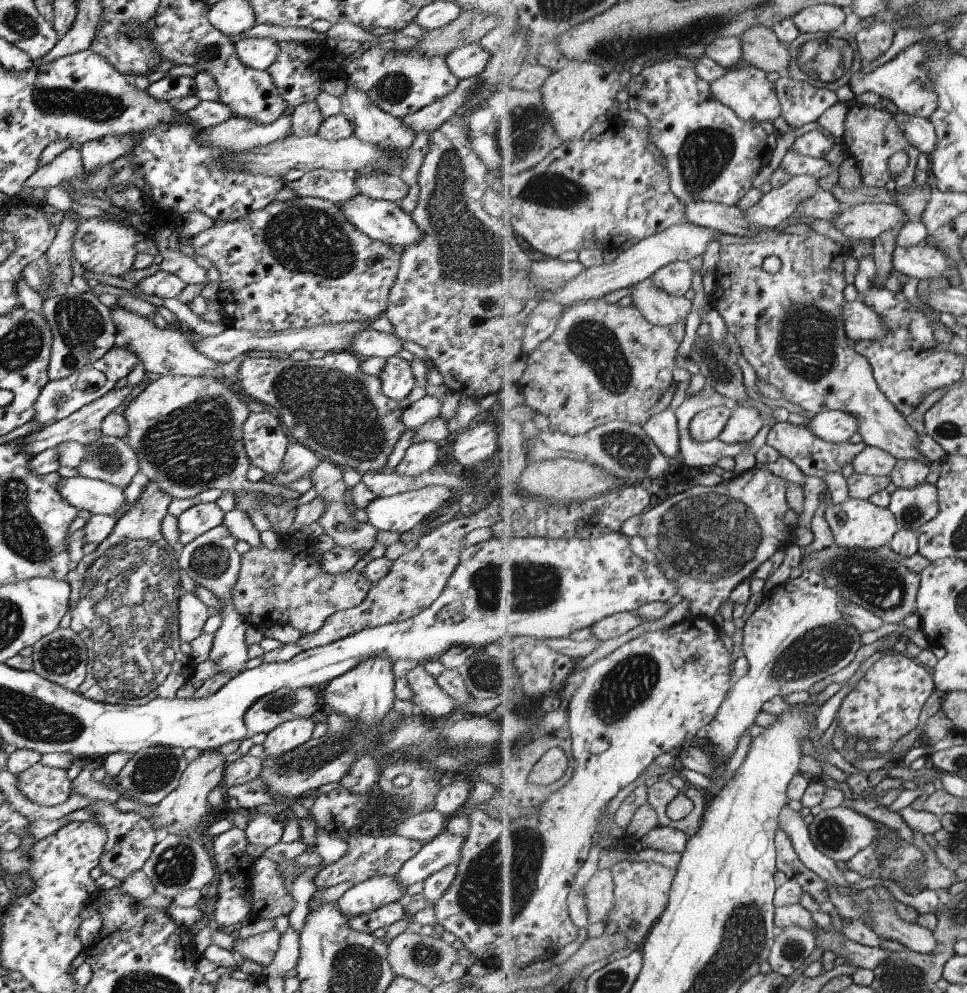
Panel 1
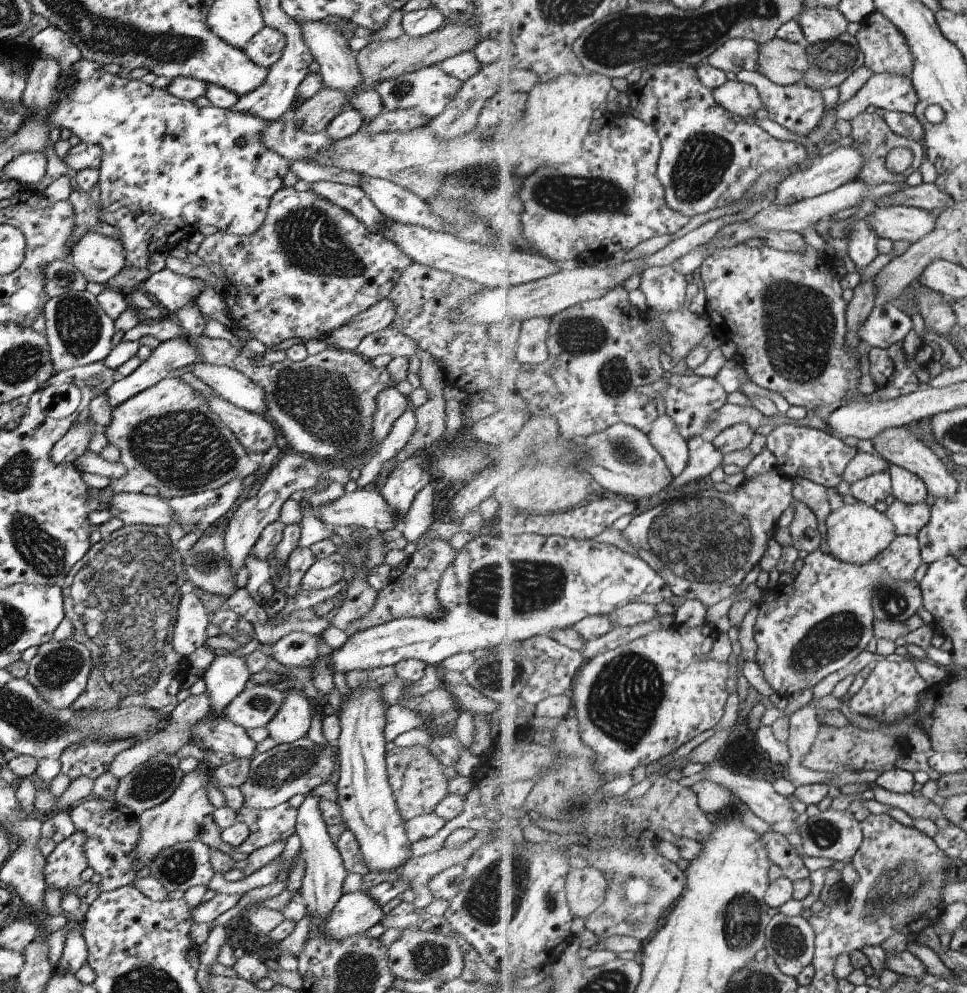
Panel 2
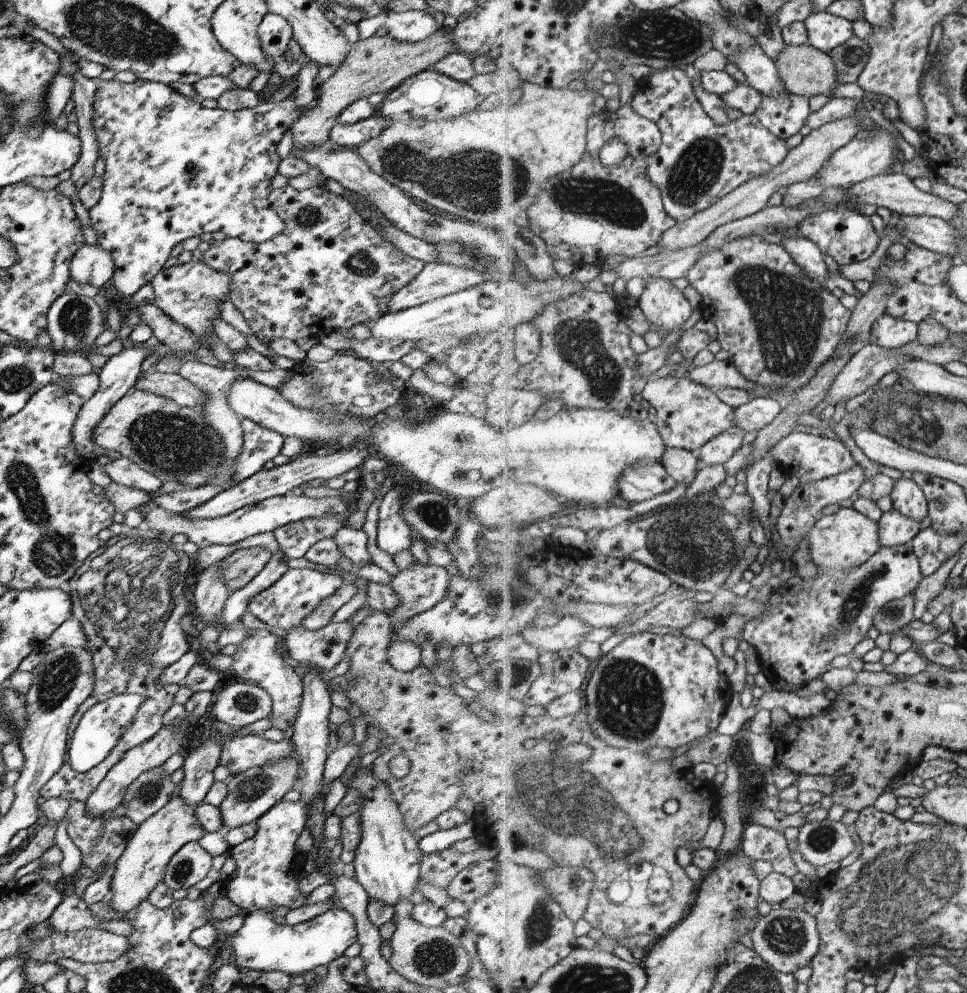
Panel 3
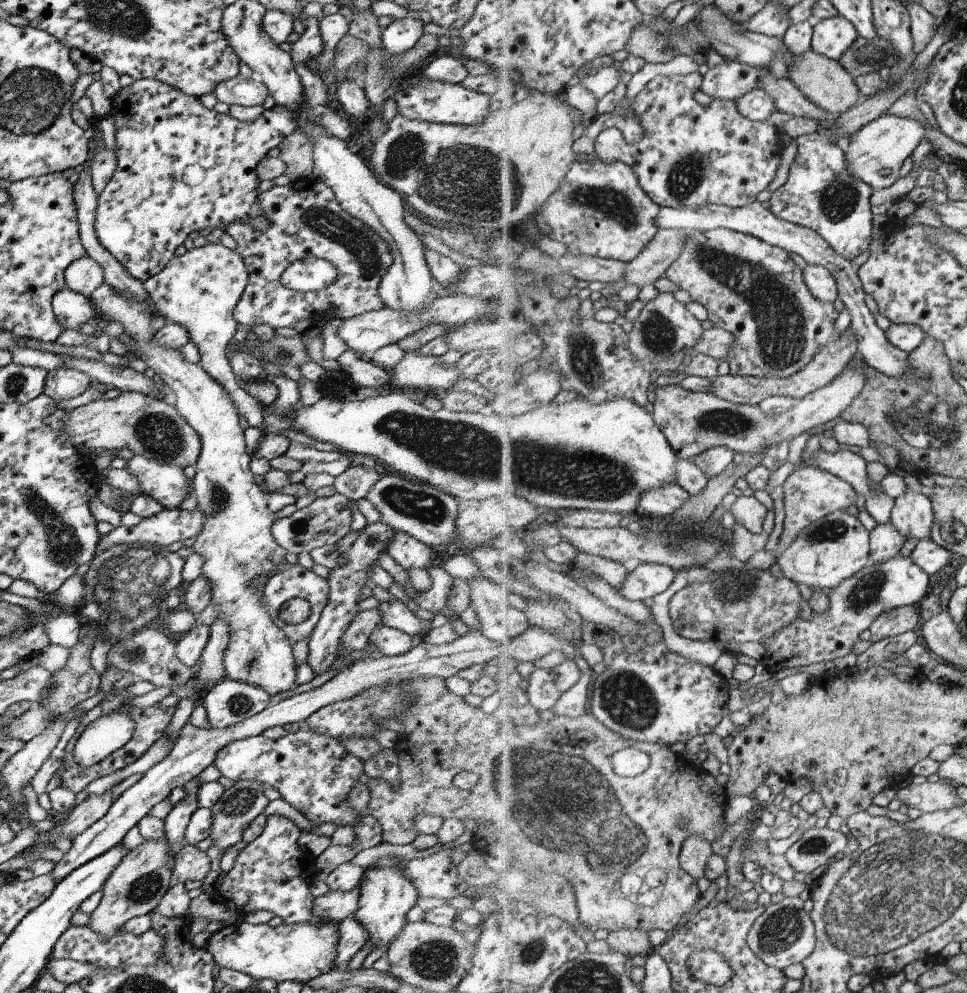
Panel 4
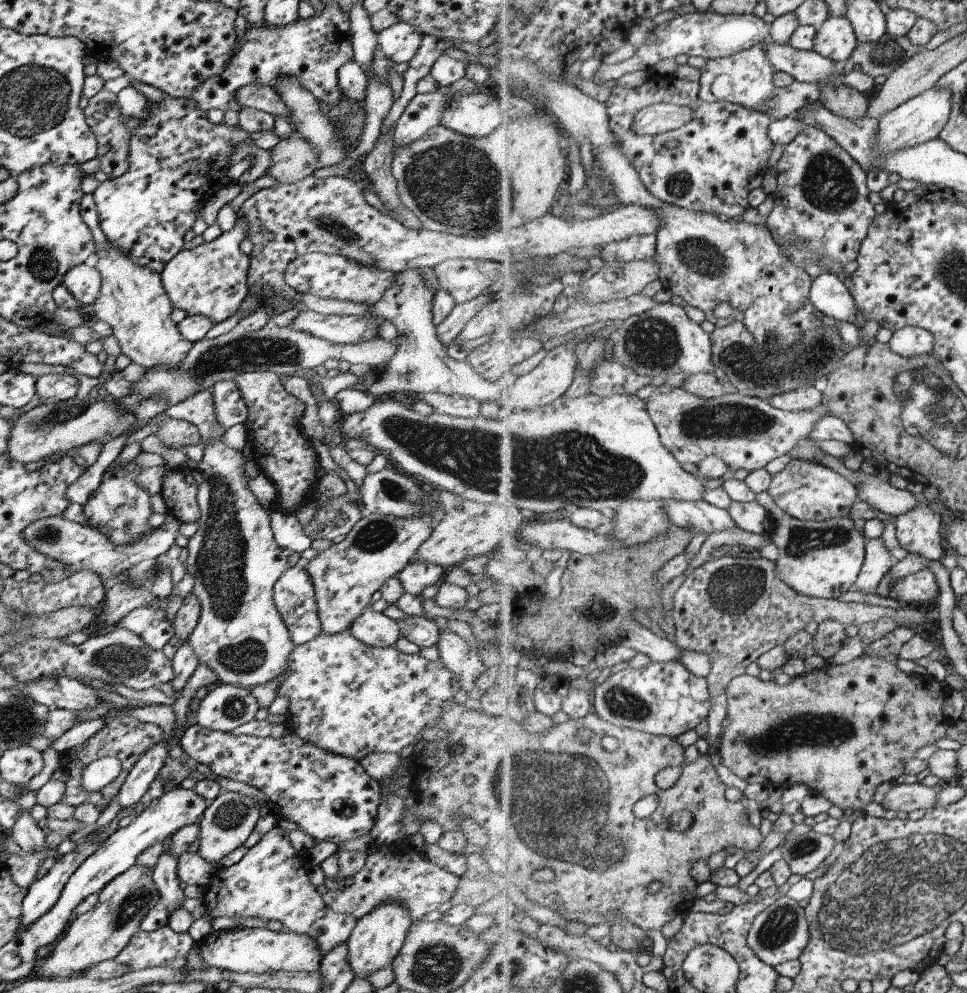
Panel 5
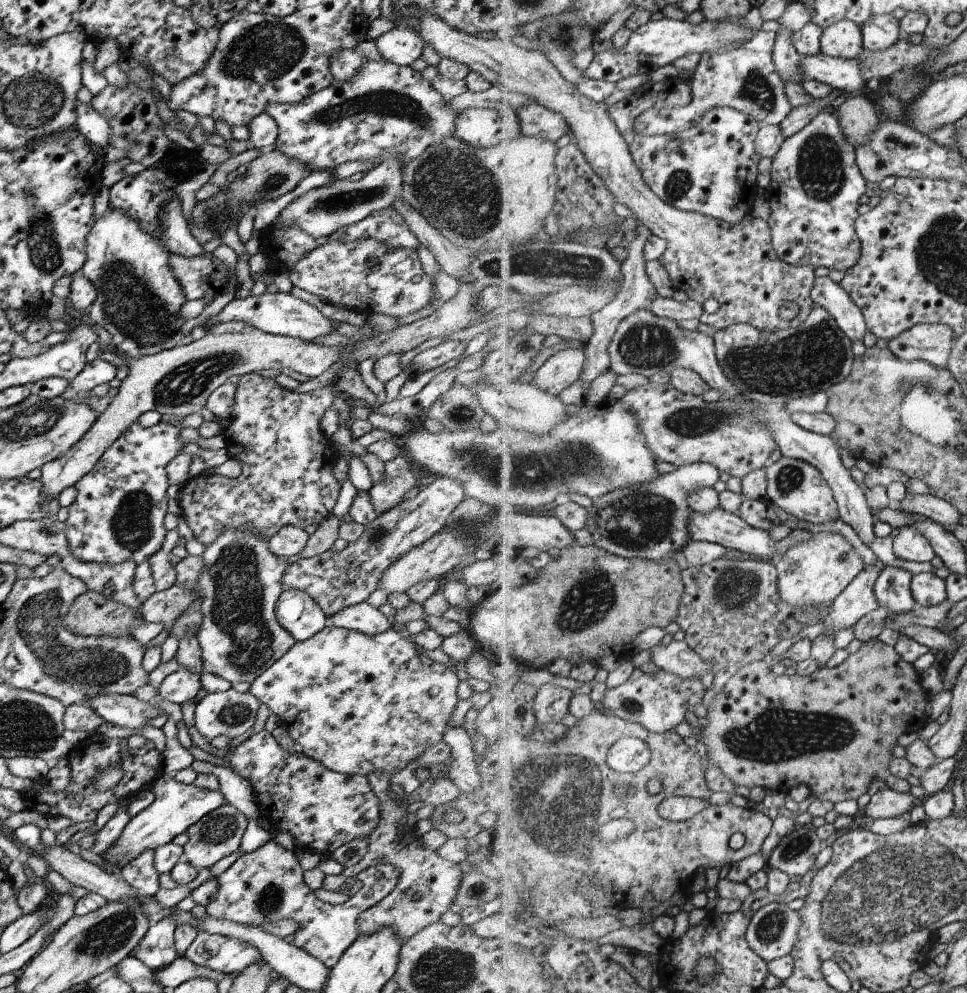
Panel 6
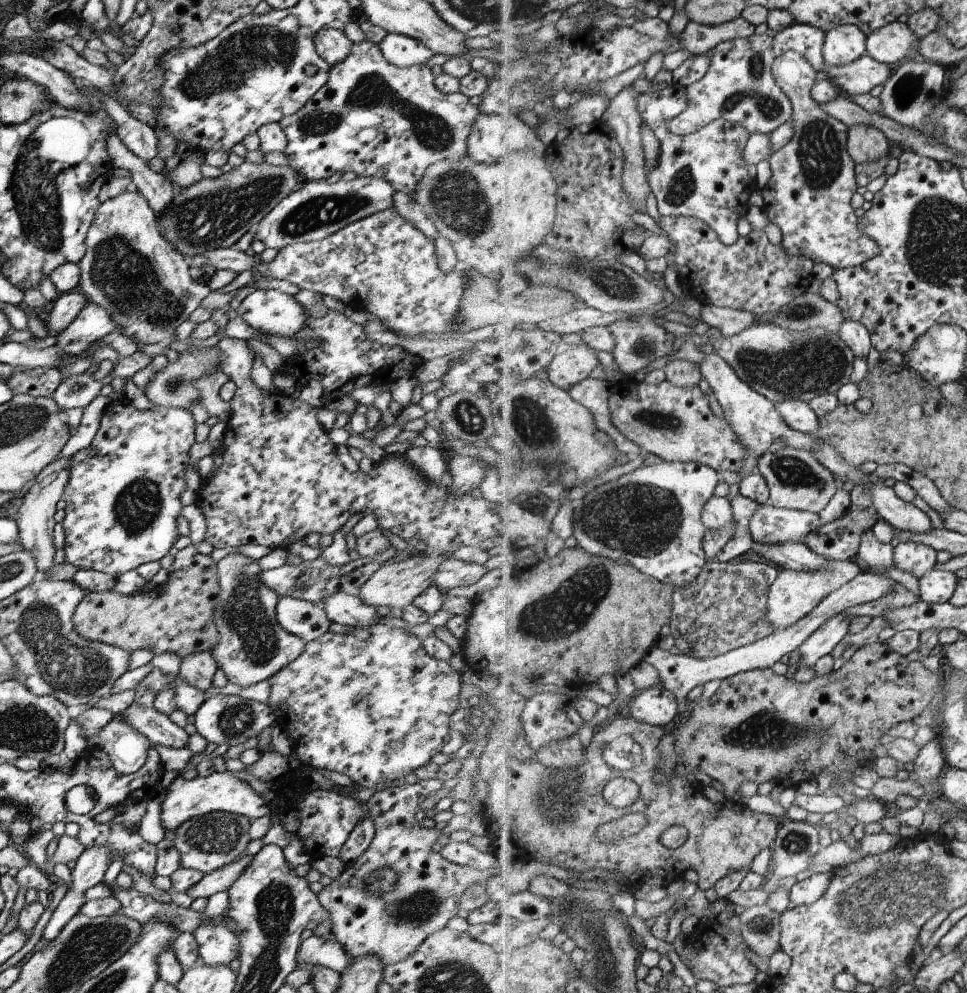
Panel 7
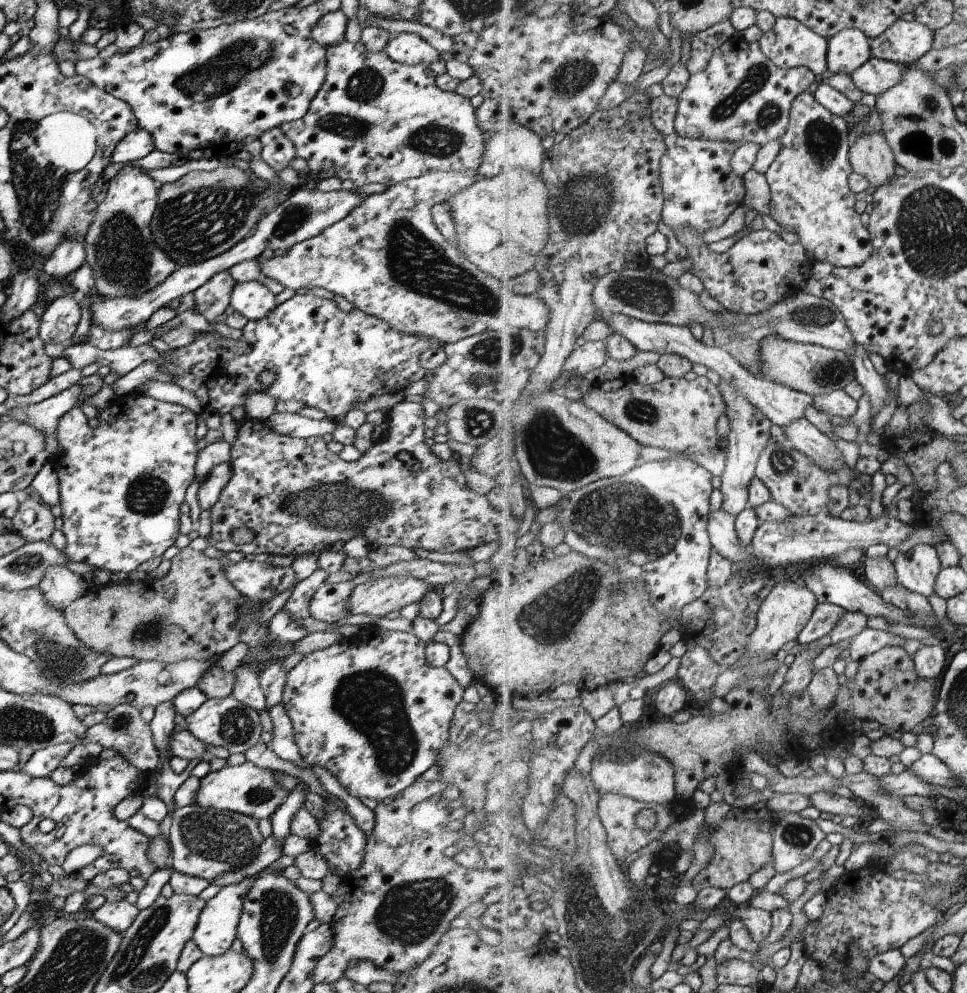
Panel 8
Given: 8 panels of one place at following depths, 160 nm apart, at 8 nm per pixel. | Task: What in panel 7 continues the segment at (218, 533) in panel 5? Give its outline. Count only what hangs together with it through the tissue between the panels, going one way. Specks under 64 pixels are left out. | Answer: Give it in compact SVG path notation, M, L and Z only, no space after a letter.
M231 550L215 566L218 595L212 619L218 637L210 655L229 683L246 687L268 679L296 659L305 642L279 626L274 611L278 596L262 581L262 570L255 559Z

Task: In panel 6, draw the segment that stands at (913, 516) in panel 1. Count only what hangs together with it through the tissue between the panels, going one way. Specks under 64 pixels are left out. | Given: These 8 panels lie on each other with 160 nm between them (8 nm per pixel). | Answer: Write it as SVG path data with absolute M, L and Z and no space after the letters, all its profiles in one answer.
M879 559L865 566L860 575L831 604L832 611L825 620L824 633L833 635L838 628L855 626L866 614L879 608L875 587L885 567Z

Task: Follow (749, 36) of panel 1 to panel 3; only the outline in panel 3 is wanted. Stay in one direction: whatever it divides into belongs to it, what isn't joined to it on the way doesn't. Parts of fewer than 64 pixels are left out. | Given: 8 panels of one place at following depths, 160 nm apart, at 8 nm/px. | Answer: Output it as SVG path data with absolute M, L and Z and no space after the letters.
M810 42L804 45L787 45L775 60L780 70L781 80L789 93L804 97L822 94L830 97L833 88L839 83L836 64L829 54L815 48Z

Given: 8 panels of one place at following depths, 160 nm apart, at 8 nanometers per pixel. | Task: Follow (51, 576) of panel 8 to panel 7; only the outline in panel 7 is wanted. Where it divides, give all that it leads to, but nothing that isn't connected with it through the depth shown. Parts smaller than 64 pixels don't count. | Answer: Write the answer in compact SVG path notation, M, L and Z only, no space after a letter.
M60 457L53 459L47 466L44 466L34 478L33 484L22 498L15 514L15 524L18 528L18 540L23 544L23 548L29 551L34 557L35 571L42 574L52 564L54 549L52 543L53 513L55 505L61 499L65 485L67 484L70 464L72 458Z

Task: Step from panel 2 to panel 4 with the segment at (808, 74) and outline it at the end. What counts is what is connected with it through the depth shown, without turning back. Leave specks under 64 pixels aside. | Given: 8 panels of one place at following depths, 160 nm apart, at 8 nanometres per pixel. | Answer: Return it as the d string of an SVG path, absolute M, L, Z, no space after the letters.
M860 37L839 61L843 68L857 78L869 74L875 68L880 69L883 65L892 68L902 57L893 44L885 39L872 40Z

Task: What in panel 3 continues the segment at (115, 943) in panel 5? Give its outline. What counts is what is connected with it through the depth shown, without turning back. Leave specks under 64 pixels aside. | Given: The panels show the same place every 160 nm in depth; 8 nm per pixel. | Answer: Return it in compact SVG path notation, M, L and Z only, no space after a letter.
M179 795L170 798L157 812L136 825L121 856L116 860L107 896L110 907L120 913L129 912L145 900L157 883L162 882L167 861L189 841L198 841L204 834L197 822L193 805L188 805Z

